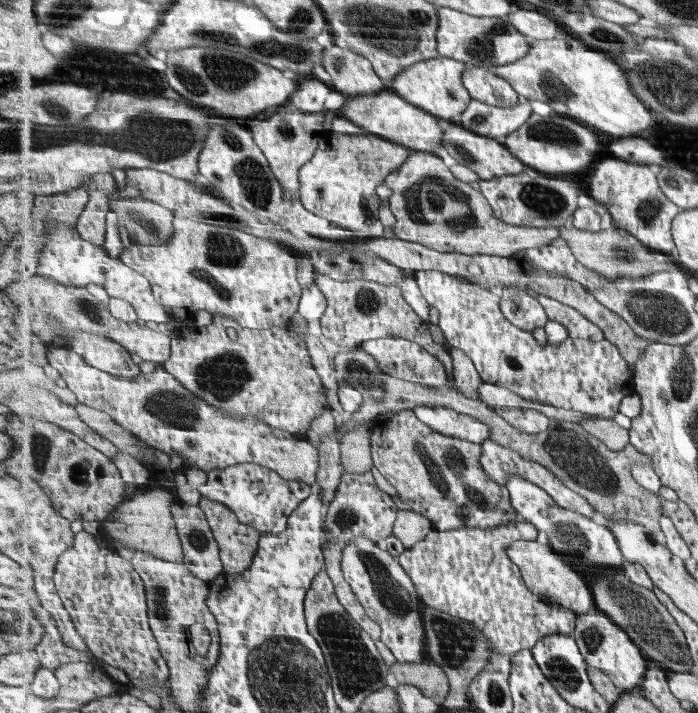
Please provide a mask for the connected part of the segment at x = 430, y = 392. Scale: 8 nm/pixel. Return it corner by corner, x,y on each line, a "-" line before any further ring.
386,377
382,382
385,391
383,401
363,394
363,405
359,411
345,416
345,420
335,431
321,435
322,444
318,447
320,453
320,467
317,471
317,485
321,492
321,500
326,509
335,499
339,490
345,468
341,467
341,446
342,439
347,432
357,430
359,426
371,426
379,417
390,411
413,409
416,406
431,405
455,409
465,415
477,417
483,423
491,427
491,439
510,450
517,450
524,458
546,466
557,478
560,478
571,490
578,492
587,498
591,506
609,519
631,520
635,523
645,525
652,531
656,540
666,544
667,538
661,528
660,520
664,516
661,500
649,490
645,490
633,476
631,476
631,465
634,462
642,462
653,467
653,462
637,452
632,445
628,445
621,452
609,449
597,436
589,434
580,423
552,419
552,422
545,432
529,434
519,431
511,426
509,421
501,417
497,411
487,407
481,401
475,401
466,397
461,391
453,391
448,386
425,386
418,383
411,383
394,377

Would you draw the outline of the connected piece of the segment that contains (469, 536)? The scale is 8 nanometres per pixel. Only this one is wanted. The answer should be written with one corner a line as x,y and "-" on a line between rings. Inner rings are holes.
525,520
488,529
435,529
425,540
399,554
398,560
412,577
422,603
481,627
493,656
515,655
525,648
532,650
545,636
572,634
576,628
576,612
537,597
507,554
507,547
515,541
540,538
537,528

